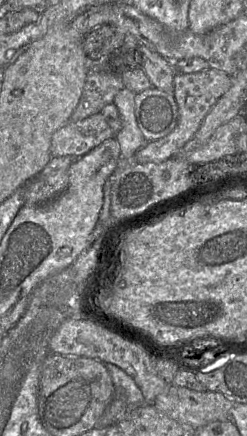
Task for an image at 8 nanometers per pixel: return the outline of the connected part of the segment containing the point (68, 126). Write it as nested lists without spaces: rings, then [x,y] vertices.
[[[101,113],[79,121],[69,121],[53,134],[51,155],[82,157],[102,142],[114,137],[114,131]]]

